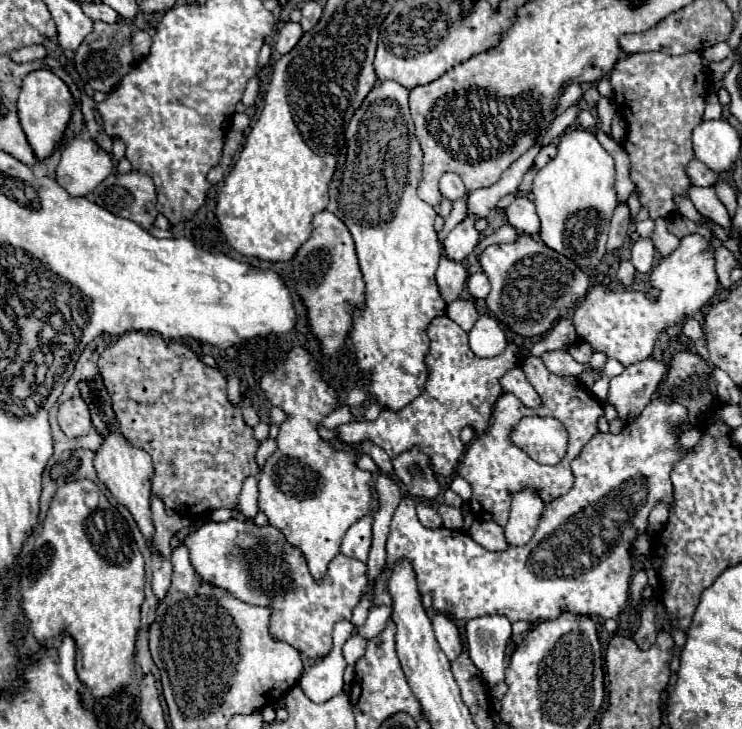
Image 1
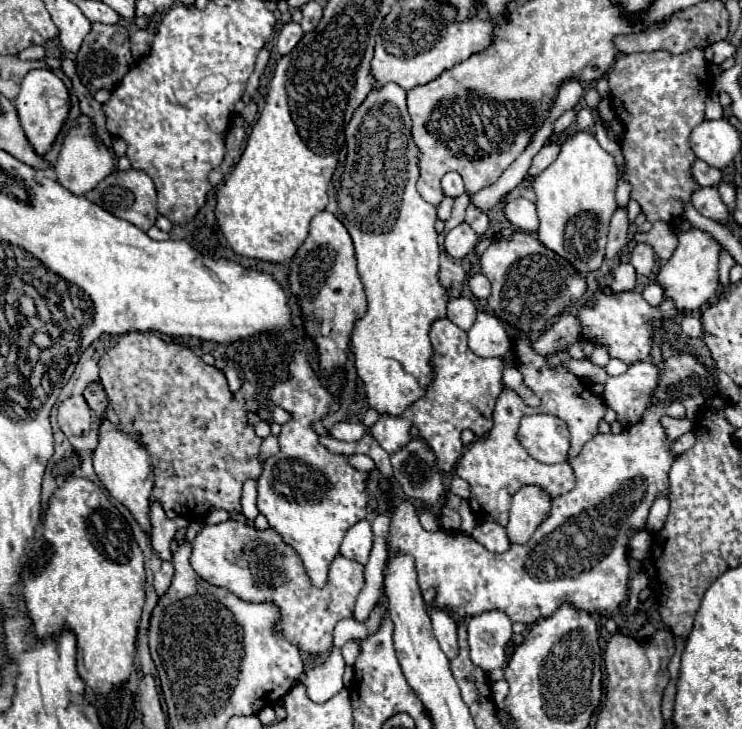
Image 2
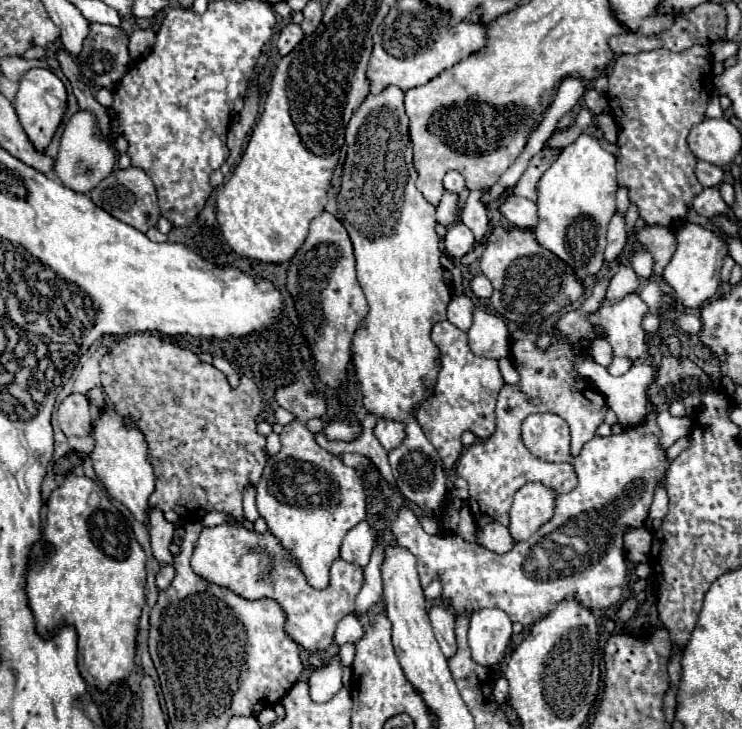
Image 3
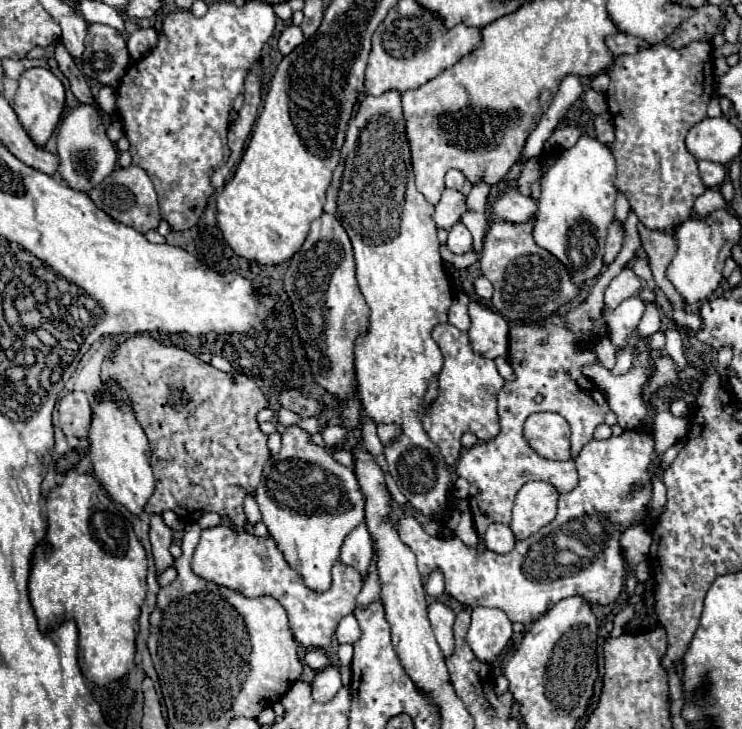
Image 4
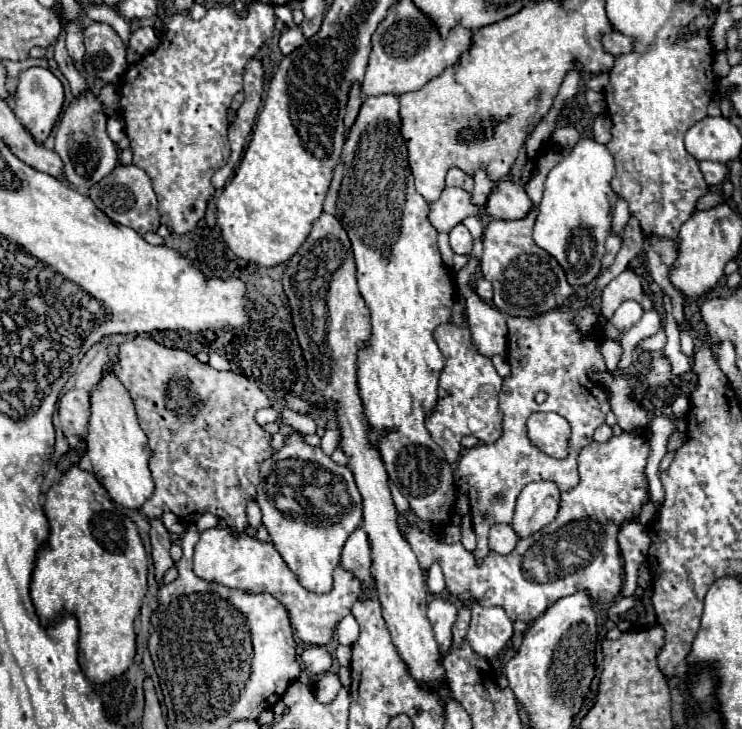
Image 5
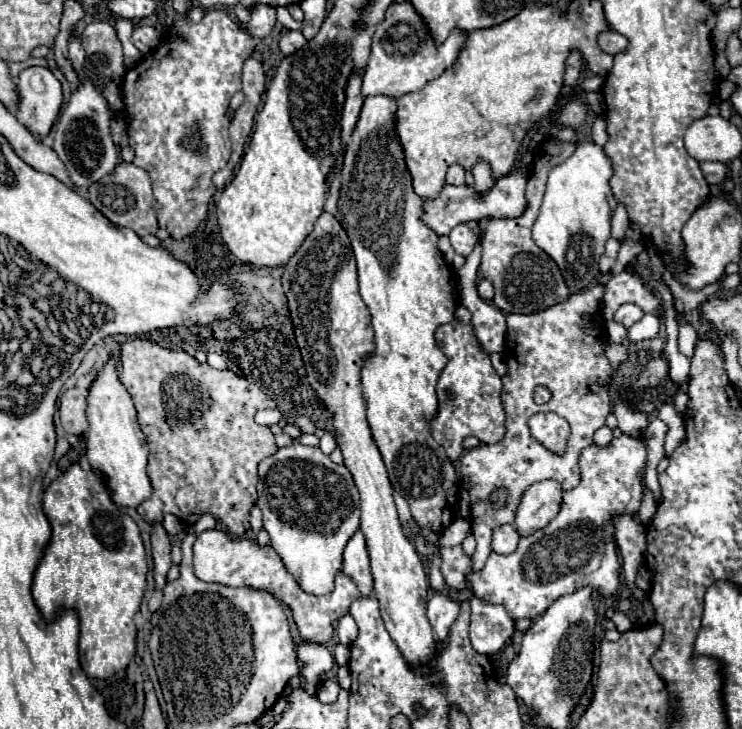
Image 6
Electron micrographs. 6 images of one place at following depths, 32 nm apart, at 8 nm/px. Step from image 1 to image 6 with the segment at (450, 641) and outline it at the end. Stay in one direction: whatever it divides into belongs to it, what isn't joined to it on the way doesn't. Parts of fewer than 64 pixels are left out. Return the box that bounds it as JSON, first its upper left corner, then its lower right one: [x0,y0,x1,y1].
[428,592,460,642]

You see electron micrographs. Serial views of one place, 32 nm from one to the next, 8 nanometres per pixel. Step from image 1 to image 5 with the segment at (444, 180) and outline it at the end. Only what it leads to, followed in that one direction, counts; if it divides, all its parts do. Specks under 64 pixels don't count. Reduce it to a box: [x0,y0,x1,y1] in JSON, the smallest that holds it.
[446,168,466,186]

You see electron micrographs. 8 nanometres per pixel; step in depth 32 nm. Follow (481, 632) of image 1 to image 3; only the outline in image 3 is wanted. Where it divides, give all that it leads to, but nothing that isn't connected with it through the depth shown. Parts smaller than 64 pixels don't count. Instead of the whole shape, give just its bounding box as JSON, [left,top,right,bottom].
[468,608,512,668]

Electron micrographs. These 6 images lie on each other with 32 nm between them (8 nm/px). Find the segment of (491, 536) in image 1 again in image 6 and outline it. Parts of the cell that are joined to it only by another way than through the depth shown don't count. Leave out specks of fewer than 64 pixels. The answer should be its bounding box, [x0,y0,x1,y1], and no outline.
[492,524,520,554]

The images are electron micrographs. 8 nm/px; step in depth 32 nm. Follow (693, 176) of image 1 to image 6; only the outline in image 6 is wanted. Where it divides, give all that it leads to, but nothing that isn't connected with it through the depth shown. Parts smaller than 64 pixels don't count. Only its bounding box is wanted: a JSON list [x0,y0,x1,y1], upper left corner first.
[700,162,726,184]

